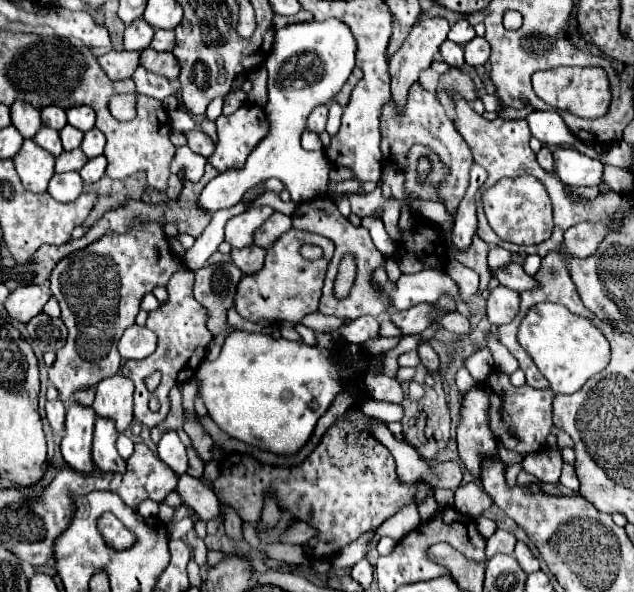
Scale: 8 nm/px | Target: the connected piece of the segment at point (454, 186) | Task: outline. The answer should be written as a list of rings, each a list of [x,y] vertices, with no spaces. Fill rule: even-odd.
[[[413,83],[405,105],[397,107],[397,103],[393,103],[393,99],[391,99],[381,109],[379,121],[381,121],[379,123],[379,127],[381,127],[381,153],[383,153],[385,163],[391,163],[393,167],[405,171],[405,155],[409,153],[409,149],[413,145],[425,145],[433,153],[439,155],[441,163],[447,169],[447,175],[441,181],[441,185],[437,187],[437,195],[439,195],[443,207],[447,209],[447,213],[455,215],[457,205],[461,203],[461,199],[465,195],[465,187],[469,185],[469,167],[473,165],[473,157],[471,157],[467,143],[453,127],[453,121],[445,115],[445,109],[439,103],[439,99],[435,97],[435,93],[427,91],[421,83]]]

